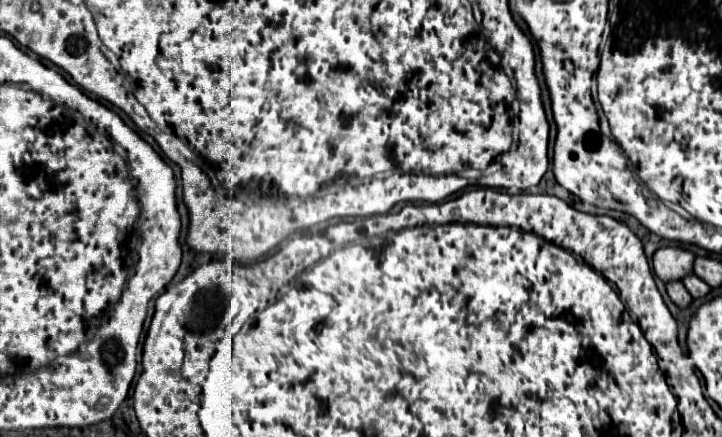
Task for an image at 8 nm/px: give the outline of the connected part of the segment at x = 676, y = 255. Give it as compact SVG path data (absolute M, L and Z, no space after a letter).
M663 247L653 257L653 269L663 283L673 283L693 273L693 261L695 257L685 249Z

